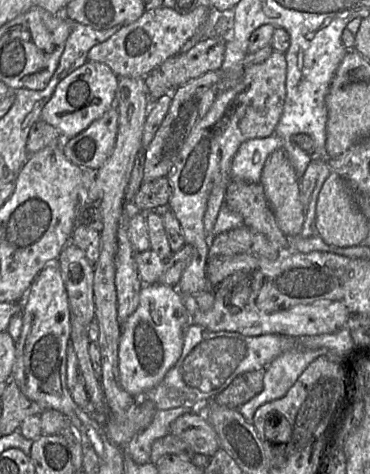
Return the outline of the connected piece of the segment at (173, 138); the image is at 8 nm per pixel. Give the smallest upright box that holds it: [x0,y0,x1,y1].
[143,45,273,183]

